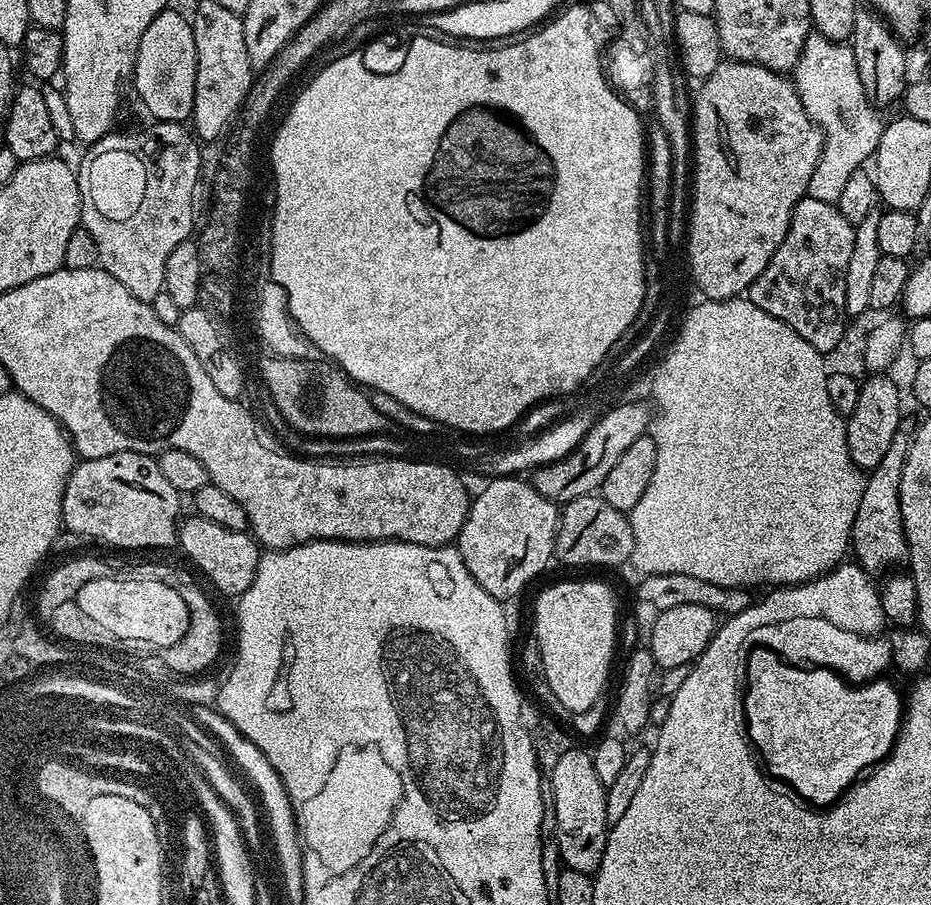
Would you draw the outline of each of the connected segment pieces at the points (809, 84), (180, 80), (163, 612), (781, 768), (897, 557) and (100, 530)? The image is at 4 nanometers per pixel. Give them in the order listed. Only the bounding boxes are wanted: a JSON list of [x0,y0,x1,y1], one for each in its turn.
[[794,34,884,204],[134,7,196,122],[75,575,187,649],[744,648,902,789],[850,422,913,574],[62,452,181,550]]

